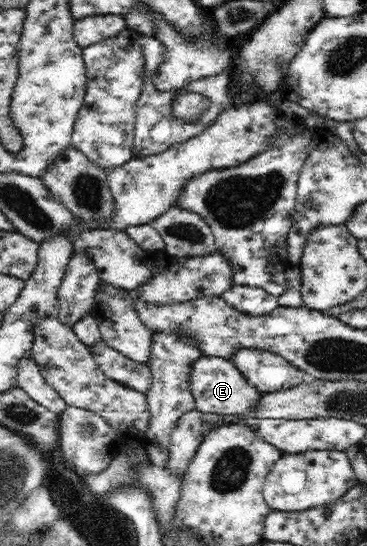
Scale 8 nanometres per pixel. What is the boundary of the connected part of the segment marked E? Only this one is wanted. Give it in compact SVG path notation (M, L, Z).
M203 356L192 364L190 370L190 388L195 398L195 409L203 414L213 413L220 416L244 416L255 410L260 402L261 392L248 383L236 363L218 356Z

